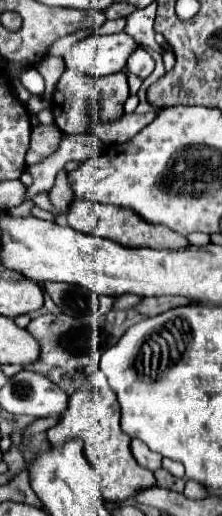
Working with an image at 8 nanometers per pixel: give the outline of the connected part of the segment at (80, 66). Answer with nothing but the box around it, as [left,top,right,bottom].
[64,32,136,76]

